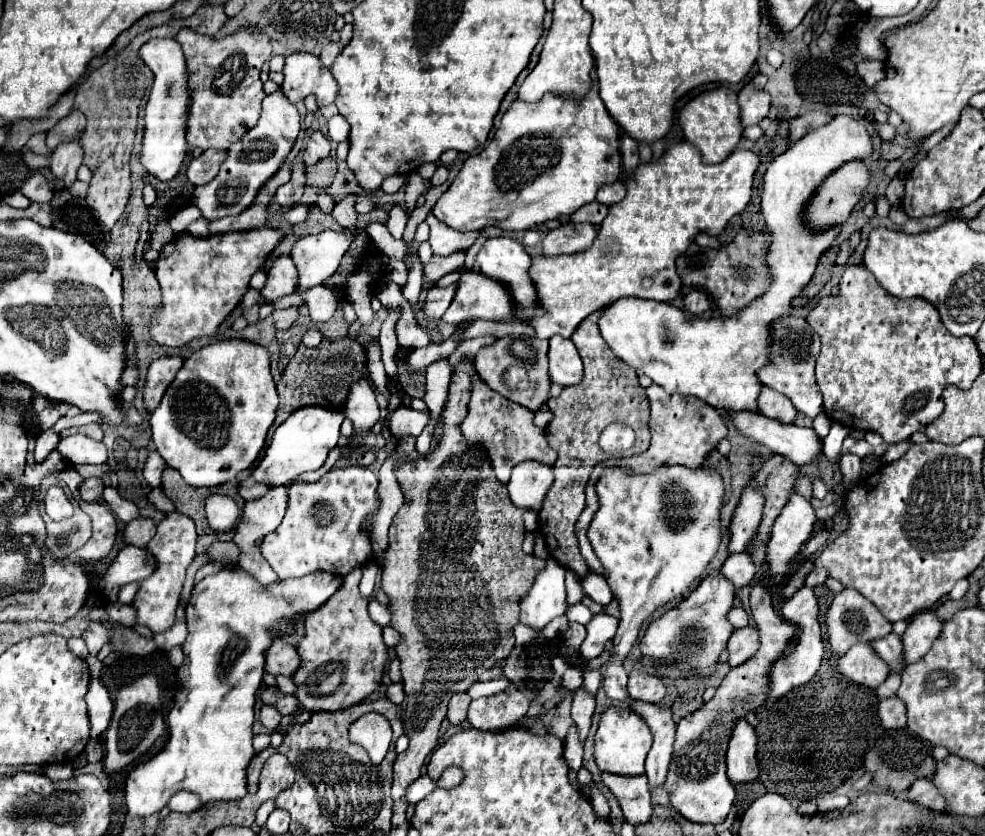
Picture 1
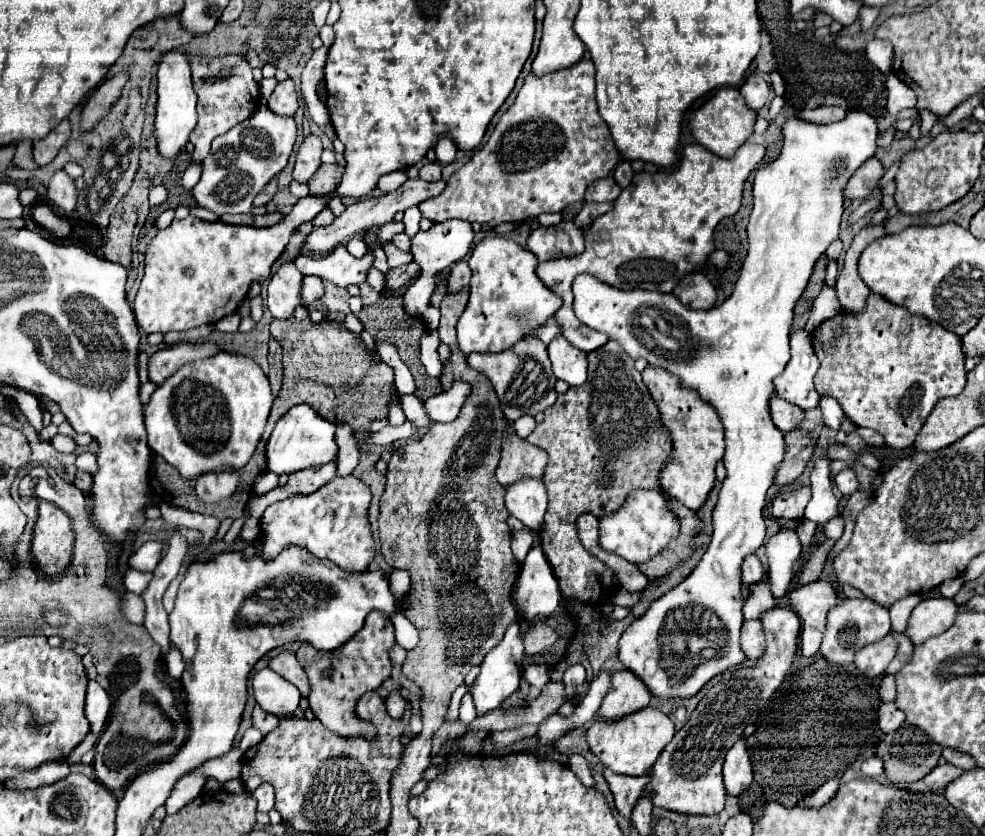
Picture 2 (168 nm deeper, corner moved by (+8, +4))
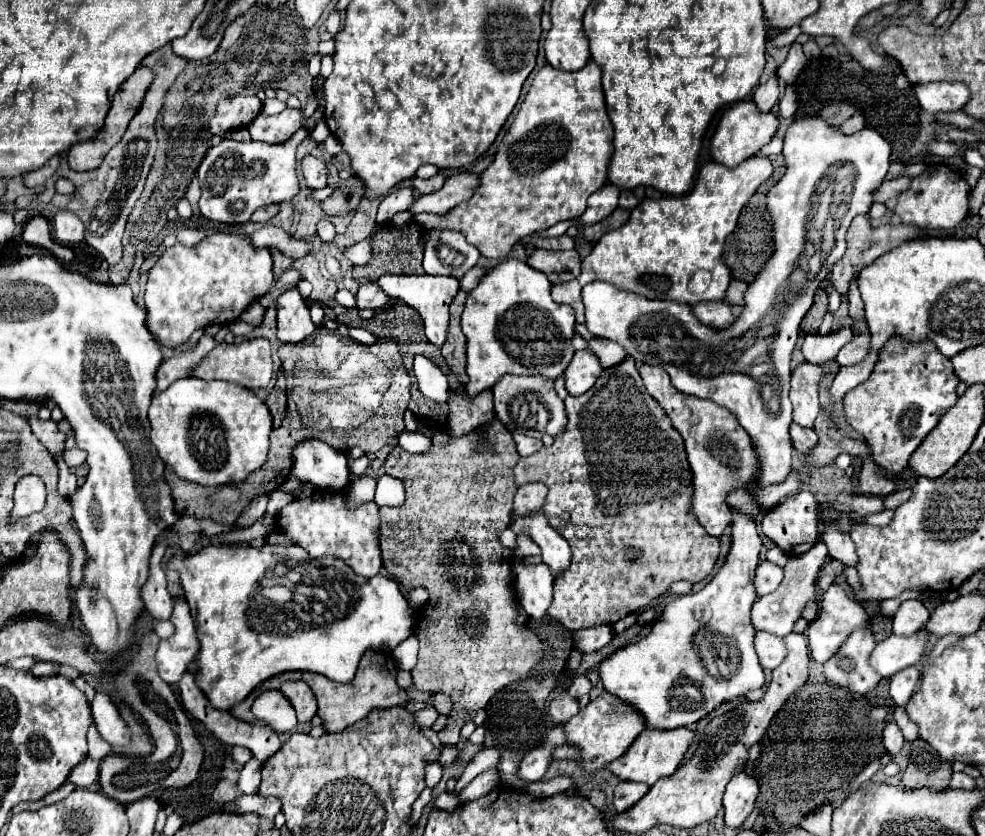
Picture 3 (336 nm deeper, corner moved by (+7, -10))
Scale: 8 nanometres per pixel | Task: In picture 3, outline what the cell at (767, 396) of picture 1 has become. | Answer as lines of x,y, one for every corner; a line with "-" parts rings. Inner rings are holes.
793,423
791,425
791,441
793,441
793,447
799,451
799,453
803,453
803,455
807,455
813,447
815,447
815,443
819,441
817,439
817,433
813,431
813,429
805,429
805,427
799,427
797,423

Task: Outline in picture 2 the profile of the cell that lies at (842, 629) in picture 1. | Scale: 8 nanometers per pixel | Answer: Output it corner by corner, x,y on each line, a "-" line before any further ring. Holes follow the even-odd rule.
842,597
840,603
828,611
828,623
826,623
824,639
820,645
820,653
836,665
846,665
846,663
854,661
854,653
860,647
874,643
874,641
886,637
888,633
890,633
890,613
884,607
876,605
870,599

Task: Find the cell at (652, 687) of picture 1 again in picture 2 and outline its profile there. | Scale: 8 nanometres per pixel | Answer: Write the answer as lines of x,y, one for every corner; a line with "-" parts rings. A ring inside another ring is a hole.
624,669
612,675
612,689
606,693
598,715
604,719
620,719
628,713
644,709
652,699
648,687
638,677

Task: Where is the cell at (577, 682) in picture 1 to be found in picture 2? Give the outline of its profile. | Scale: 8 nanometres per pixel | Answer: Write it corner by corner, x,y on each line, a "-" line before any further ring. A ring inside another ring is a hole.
576,663
576,665
570,665
566,671
564,671
564,685
580,685
586,681
586,669

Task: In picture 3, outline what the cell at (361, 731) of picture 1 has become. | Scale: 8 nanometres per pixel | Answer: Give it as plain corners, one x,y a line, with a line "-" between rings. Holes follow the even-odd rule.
367,651
367,655
363,655
363,659
359,663
355,679
347,685
329,681
323,675
303,673
303,681
313,689
315,697
319,701
317,715
323,719
323,727
327,729
327,733
343,731
345,727
365,719
373,709
391,709
391,707
407,705
411,699
407,697
407,691
403,691
395,681
395,677
397,677
397,667
395,665
397,663
389,653

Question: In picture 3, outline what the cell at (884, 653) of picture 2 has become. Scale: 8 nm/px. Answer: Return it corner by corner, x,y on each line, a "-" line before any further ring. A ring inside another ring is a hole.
919,629
909,637
891,635
877,643
871,653
871,665
875,667
875,671
879,671
881,677
893,677
901,669
923,661
927,641
929,633
925,629

